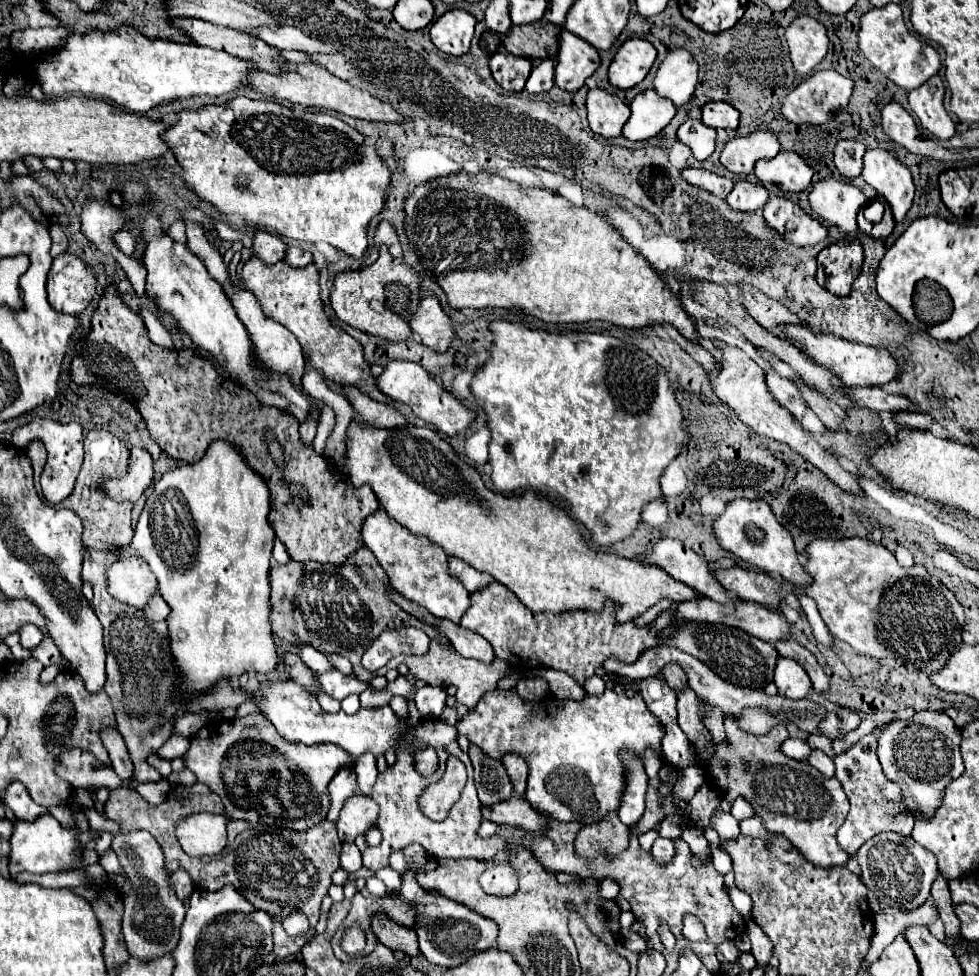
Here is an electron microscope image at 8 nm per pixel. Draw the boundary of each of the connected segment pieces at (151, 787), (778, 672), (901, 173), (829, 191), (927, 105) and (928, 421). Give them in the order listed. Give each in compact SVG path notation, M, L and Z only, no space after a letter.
M165 778L161 782L145 782L145 784L137 786L137 792L153 806L161 804L165 800L165 796L169 794L169 790L171 790L171 786L167 784Z
M779 658L775 668L775 684L779 688L779 694L785 698L807 698L807 694L813 690L811 680L807 672L791 658Z
M867 148L863 156L863 172L867 184L871 184L879 196L883 196L893 210L895 222L901 222L911 208L915 184L911 170L901 164L889 150Z
M825 178L813 186L809 204L815 216L839 226L845 232L853 232L857 230L857 212L867 204L867 198L861 188L851 182Z
M931 76L925 84L909 92L909 106L917 114L921 126L941 140L955 134L955 122L943 106L945 86L939 76Z
M899 412L893 416L893 420L899 424L899 426L907 426L907 428L913 428L913 430L931 430L931 426L935 424L935 418L929 416L927 412Z

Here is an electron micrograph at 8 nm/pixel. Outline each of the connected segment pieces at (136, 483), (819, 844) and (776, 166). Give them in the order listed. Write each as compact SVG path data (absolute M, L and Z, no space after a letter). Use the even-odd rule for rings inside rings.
M133 446L129 456L127 474L121 478L105 478L101 482L101 490L115 502L131 502L135 504L141 494L153 484L153 458L147 450Z
M691 686L677 692L677 712L679 728L687 734L689 742L695 748L695 754L701 756L707 752L707 748L711 748L713 752L705 762L723 762L723 772L719 778L713 780L713 784L721 790L725 800L733 804L737 798L745 798L755 808L755 814L763 820L767 832L783 834L785 838L789 838L791 844L799 848L801 854L813 864L823 868L845 866L849 856L837 844L835 834L849 812L849 800L837 778L829 780L807 762L787 758L781 752L781 744L789 738L789 730L785 724L777 724L767 734L755 736L751 732L745 732L737 724L735 716L725 714L723 724L727 740L715 742L703 724L703 718L709 712L701 708L701 702Z
M779 152L775 158L759 160L755 176L761 184L777 184L787 192L801 192L811 184L813 168L797 152Z

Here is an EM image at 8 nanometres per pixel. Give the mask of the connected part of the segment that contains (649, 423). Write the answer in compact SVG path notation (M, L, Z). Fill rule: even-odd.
M505 320L491 322L493 332L493 346L491 346L491 358L485 362L481 370L473 376L471 392L485 402L487 412L487 424L491 428L491 442L489 442L489 464L493 466L493 486L498 493L505 496L517 495L526 490L541 490L543 486L551 486L551 490L557 492L567 504L566 514L578 524L583 524L593 540L601 546L611 546L613 542L625 540L631 536L637 526L641 524L641 510L645 504L659 500L661 494L661 474L669 466L669 462L679 454L685 442L689 442L689 430L685 426L683 410L675 398L675 390L665 376L665 370L655 364L655 360L645 354L643 350L635 348L633 344L627 344L623 340L617 340L607 334L551 334L545 330L531 330L523 324L513 324Z

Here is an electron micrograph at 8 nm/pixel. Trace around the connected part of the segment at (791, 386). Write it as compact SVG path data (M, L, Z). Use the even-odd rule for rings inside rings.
M769 368L767 384L769 384L769 390L773 392L773 396L777 396L777 400L781 400L781 404L785 404L785 408L789 408L789 412L793 412L793 416L797 416L799 420L805 416L809 406L803 400L795 382L791 382L789 378L781 378L779 374L775 374L775 370Z

